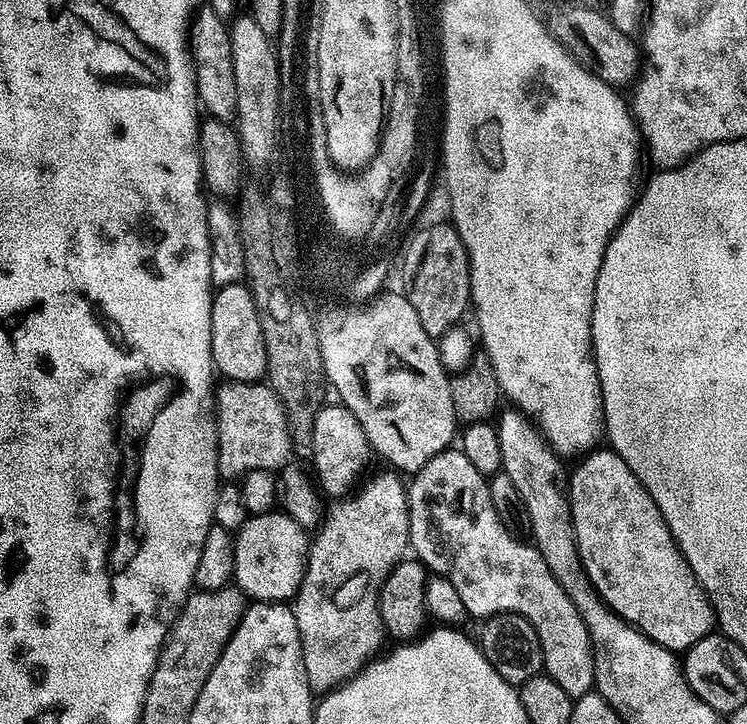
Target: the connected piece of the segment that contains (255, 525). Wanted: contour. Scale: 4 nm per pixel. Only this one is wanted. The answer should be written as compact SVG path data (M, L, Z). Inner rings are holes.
M283 510L249 515L235 533L234 584L256 602L288 602L296 595L308 567L309 533Z

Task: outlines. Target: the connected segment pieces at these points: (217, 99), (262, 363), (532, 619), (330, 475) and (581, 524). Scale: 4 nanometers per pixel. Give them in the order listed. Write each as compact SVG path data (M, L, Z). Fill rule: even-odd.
M201 7L190 26L190 51L196 65L197 99L205 113L213 119L230 122L235 119L237 86L234 81L231 31L223 17L213 8Z
M247 283L225 284L215 289L210 324L212 360L216 364L217 373L228 382L237 380L254 384L263 381L268 370L266 342L262 338L260 311Z
M445 450L430 458L430 462L423 464L411 480L406 488L408 543L415 559L419 560L429 573L444 576L449 580L462 598L469 617L483 618L496 612L517 612L524 616L538 634L538 642L544 655L543 671L546 675L558 682L558 686L562 686L562 690L566 690L566 694L574 698L593 691L596 682L594 654L588 627L586 622L582 622L582 614L578 614L566 590L562 590L554 574L550 574L550 566L546 566L535 543L525 542L521 537L513 536L508 527L500 521L494 510L494 502L490 502L490 490L485 476L474 470L474 466L470 466L464 452Z
M339 402L325 403L318 410L318 418L314 418L314 446L310 456L316 467L314 476L318 487L328 498L347 497L361 483L360 475L367 470L368 463L374 460L372 446L368 443L358 418L354 418L354 414L350 414L350 410Z
M597 447L580 462L573 470L572 477L569 480L567 477L566 491L572 511L572 533L580 561L596 593L625 622L671 652L683 654L694 642L713 635L716 613L712 610L712 604L694 570L690 570L676 539L670 534L670 526L666 526L666 518L662 518L662 510L658 510L646 486L638 482L630 466L626 466L626 462L622 462L622 458L611 447Z

